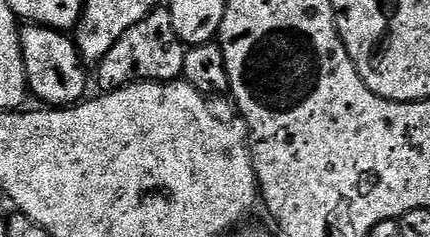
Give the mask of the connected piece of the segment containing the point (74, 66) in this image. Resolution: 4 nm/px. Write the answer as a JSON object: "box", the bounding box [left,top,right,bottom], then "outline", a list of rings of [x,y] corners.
{"box":[21,24,91,108],"outline":[[[25,24],[21,26],[21,47],[29,94],[41,101],[38,103],[49,108],[64,108],[76,106],[86,97],[85,89],[91,86],[91,74],[85,71],[86,63],[72,37],[50,30],[47,26]]]}

